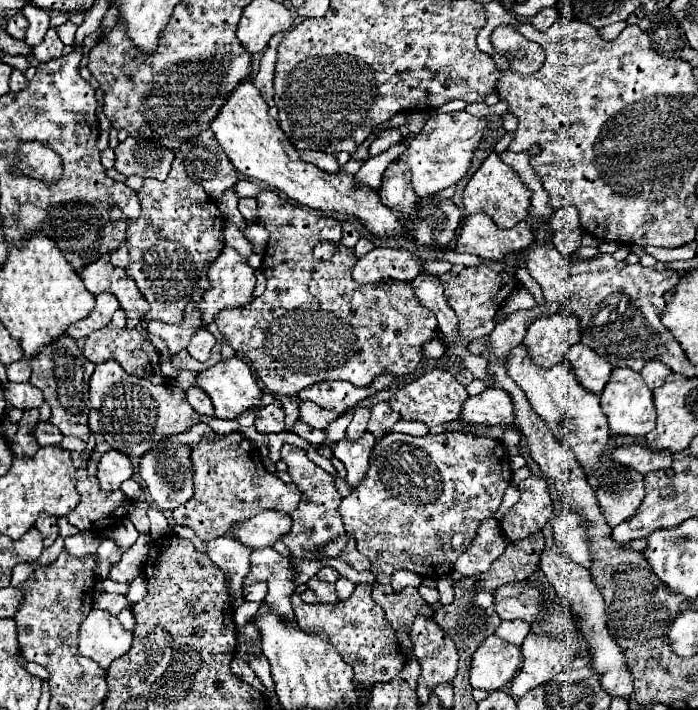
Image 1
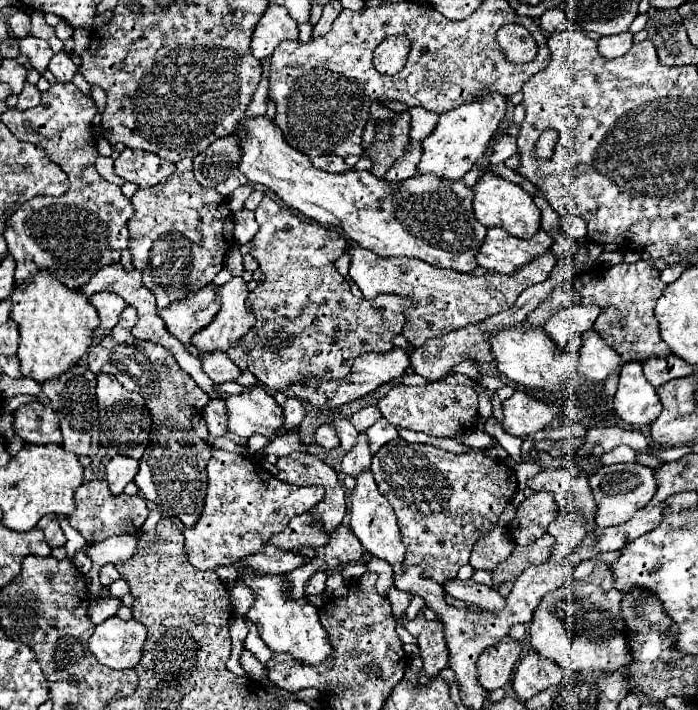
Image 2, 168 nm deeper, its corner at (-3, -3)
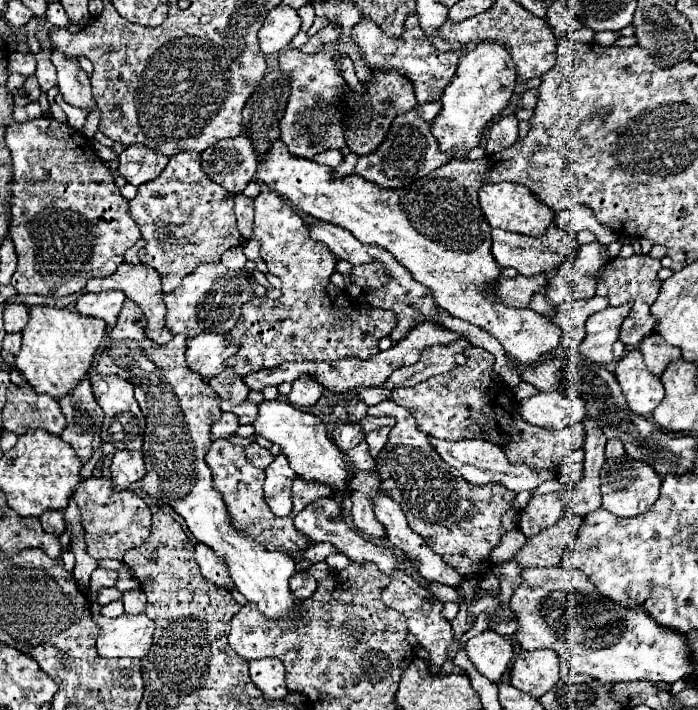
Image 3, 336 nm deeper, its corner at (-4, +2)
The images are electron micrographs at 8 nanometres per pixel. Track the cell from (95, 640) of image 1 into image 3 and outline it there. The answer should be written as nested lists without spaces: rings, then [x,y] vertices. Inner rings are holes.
[[[122,614],[118,618],[96,616],[100,634],[96,650],[104,658],[144,658],[152,644],[154,622],[146,614]]]

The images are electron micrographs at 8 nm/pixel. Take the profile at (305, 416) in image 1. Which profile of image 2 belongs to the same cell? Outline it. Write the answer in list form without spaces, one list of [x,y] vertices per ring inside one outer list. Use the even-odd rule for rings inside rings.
[[[337,419],[337,421],[333,423],[333,427],[335,427],[337,433],[339,433],[341,447],[345,449],[345,453],[349,453],[349,451],[351,451],[351,445],[355,445],[355,437],[357,437],[359,433],[355,431],[355,427],[353,427],[347,419]]]

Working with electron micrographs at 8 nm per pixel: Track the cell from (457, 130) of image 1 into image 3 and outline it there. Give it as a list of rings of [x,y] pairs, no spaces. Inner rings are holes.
[[[496,42],[472,44],[460,58],[458,72],[446,86],[440,102],[442,110],[432,120],[432,134],[438,140],[440,152],[452,152],[452,158],[464,158],[474,146],[480,144],[484,128],[500,116],[514,94],[516,72],[510,52]]]

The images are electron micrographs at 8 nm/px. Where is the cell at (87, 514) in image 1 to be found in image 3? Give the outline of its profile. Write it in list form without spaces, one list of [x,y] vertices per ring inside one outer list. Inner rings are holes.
[[[110,478],[82,480],[74,492],[74,502],[78,504],[82,516],[86,552],[96,560],[100,558],[122,560],[128,550],[140,546],[150,534],[152,512],[144,502],[144,498],[130,490],[114,492]]]

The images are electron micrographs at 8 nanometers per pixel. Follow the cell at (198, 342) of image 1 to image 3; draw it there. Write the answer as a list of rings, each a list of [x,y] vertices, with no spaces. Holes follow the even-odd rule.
[[[226,366],[222,374],[212,376],[212,378],[208,380],[208,384],[210,384],[210,388],[212,388],[218,396],[230,398],[234,404],[244,402],[246,396],[248,396],[248,392],[250,392],[248,386],[244,384],[244,380],[234,374],[232,366]]]

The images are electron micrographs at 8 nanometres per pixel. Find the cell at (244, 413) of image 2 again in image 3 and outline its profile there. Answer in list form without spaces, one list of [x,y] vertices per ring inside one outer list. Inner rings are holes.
[[[262,400],[258,404],[258,416],[252,422],[252,428],[258,436],[264,436],[266,440],[280,446],[282,454],[288,458],[292,470],[298,476],[302,476],[306,480],[326,482],[334,490],[346,488],[346,480],[348,480],[350,472],[346,470],[342,452],[332,444],[332,440],[326,432],[326,426],[320,422],[320,418],[316,418],[308,412],[302,412],[282,400]]]

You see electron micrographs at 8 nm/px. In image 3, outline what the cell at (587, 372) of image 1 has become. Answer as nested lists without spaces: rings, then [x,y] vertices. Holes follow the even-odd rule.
[[[628,304],[604,308],[586,320],[586,338],[580,344],[580,356],[596,364],[612,362],[612,344],[618,340],[620,320],[628,314]]]

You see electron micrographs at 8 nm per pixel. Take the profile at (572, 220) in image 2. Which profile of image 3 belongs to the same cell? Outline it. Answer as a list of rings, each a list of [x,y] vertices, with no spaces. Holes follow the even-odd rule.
[[[574,206],[574,208],[568,208],[568,210],[562,210],[560,214],[556,214],[556,226],[566,230],[566,232],[572,232],[572,234],[578,234],[582,230],[590,230],[598,236],[598,242],[600,244],[610,244],[614,240],[618,240],[616,232],[612,232],[610,228],[604,228],[592,214],[590,208],[586,206]]]

